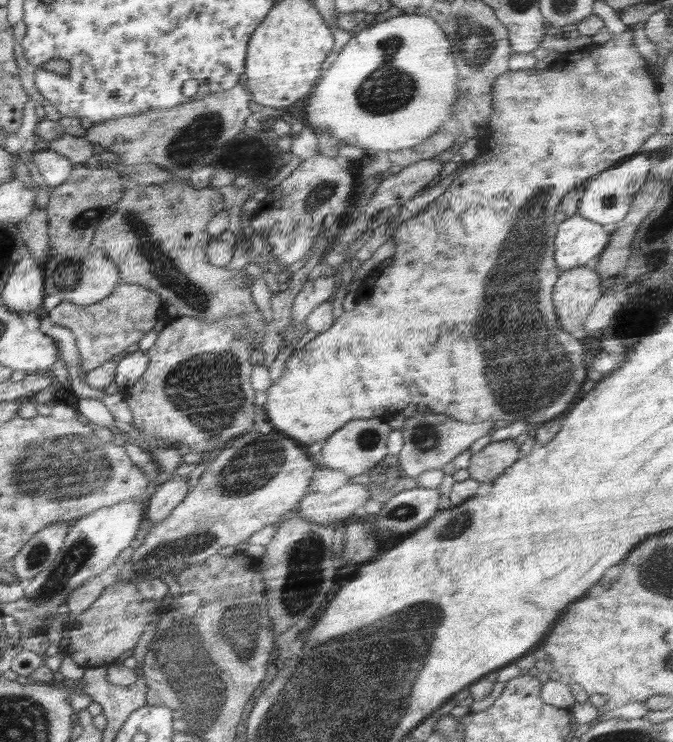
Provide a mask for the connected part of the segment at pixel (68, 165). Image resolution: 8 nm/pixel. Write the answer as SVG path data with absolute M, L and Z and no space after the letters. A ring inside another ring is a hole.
M50 149L33 154L32 161L38 167L45 184L51 188L62 184L70 176L74 165L66 156Z

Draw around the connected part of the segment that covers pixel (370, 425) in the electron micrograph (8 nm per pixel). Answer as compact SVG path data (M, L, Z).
M378 417L352 420L323 441L322 466L342 470L348 478L365 474L368 470L377 468L378 462L386 458L390 432L388 424Z

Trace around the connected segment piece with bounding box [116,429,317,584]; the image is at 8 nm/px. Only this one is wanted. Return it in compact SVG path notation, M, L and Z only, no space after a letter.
M252 429L250 434L246 433L243 436L246 442L242 444L244 448L240 448L240 442L236 438L232 445L218 451L196 486L186 494L184 501L176 505L166 519L153 524L144 540L135 543L131 560L124 563L116 576L118 582L138 584L141 580L150 580L154 576L158 578L160 568L164 568L164 572L178 574L190 565L202 564L225 546L240 546L266 525L278 524L282 514L290 512L305 498L317 465L309 454L303 452L301 444L290 437L286 438L284 432L273 429L272 434L260 434L254 440L254 444L248 444L252 442Z

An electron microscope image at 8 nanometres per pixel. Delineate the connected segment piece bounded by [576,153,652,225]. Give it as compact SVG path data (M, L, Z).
M642 153L593 176L585 182L584 195L580 198L576 214L601 225L619 223L628 214L634 196L646 182L651 168L651 154Z

